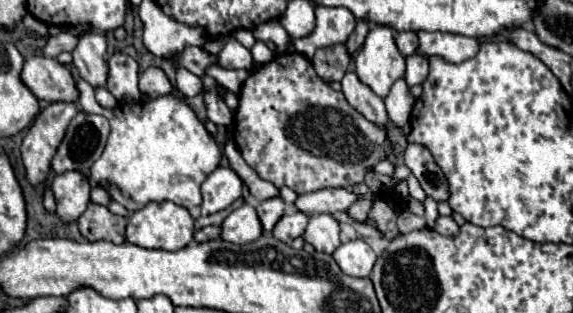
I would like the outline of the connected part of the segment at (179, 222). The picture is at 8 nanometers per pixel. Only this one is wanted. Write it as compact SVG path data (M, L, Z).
M151 202L145 208L133 212L127 224L127 242L141 248L159 248L159 250L181 250L193 240L193 218L191 214L173 202Z

